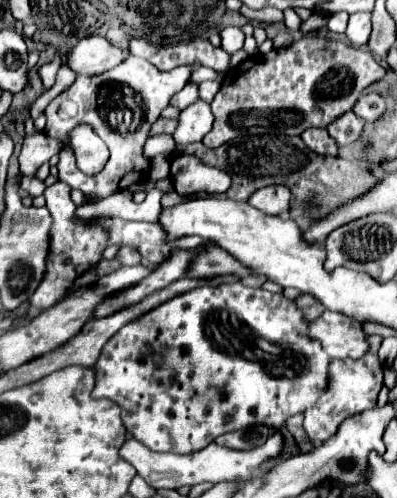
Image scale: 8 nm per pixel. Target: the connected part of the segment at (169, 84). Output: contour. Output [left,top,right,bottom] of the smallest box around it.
[45,56,201,198]

